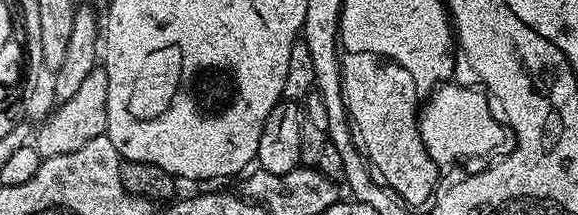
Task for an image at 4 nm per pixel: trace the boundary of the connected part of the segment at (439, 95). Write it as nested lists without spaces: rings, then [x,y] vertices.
[[[448,81],[445,87],[438,88],[429,97],[428,104],[425,107],[423,104],[418,122],[422,141],[430,157],[438,165],[493,154],[496,147],[502,143],[501,123],[491,113],[487,94],[468,85],[457,85],[455,82]]]

